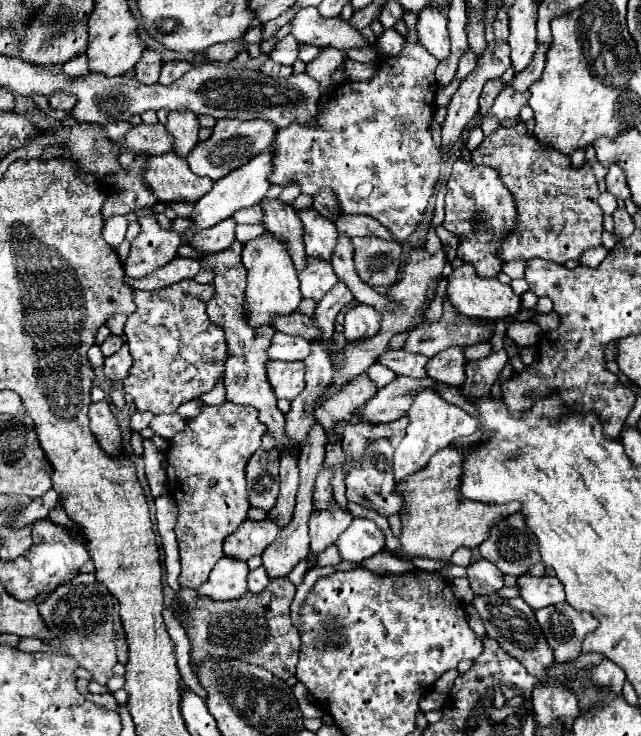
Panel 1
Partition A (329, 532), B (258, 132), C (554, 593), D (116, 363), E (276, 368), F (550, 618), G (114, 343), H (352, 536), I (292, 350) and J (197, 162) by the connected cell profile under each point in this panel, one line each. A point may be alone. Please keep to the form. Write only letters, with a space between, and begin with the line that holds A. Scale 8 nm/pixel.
A
B J
C
D
E
F
G
H
I

